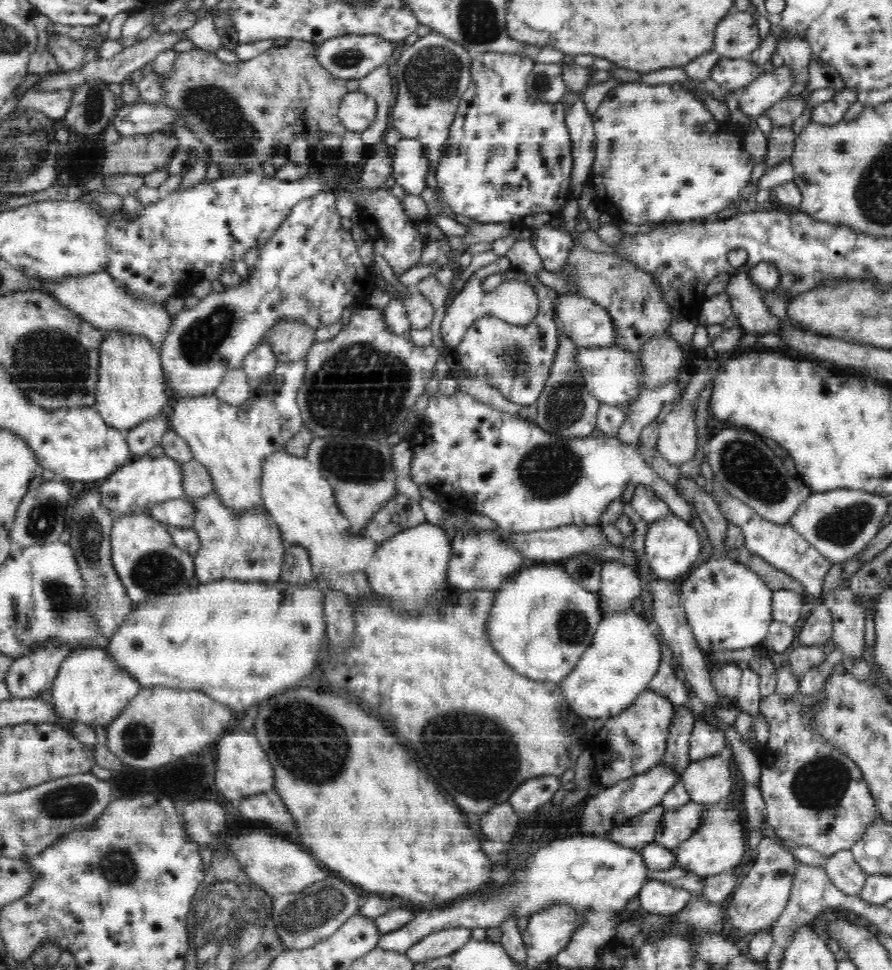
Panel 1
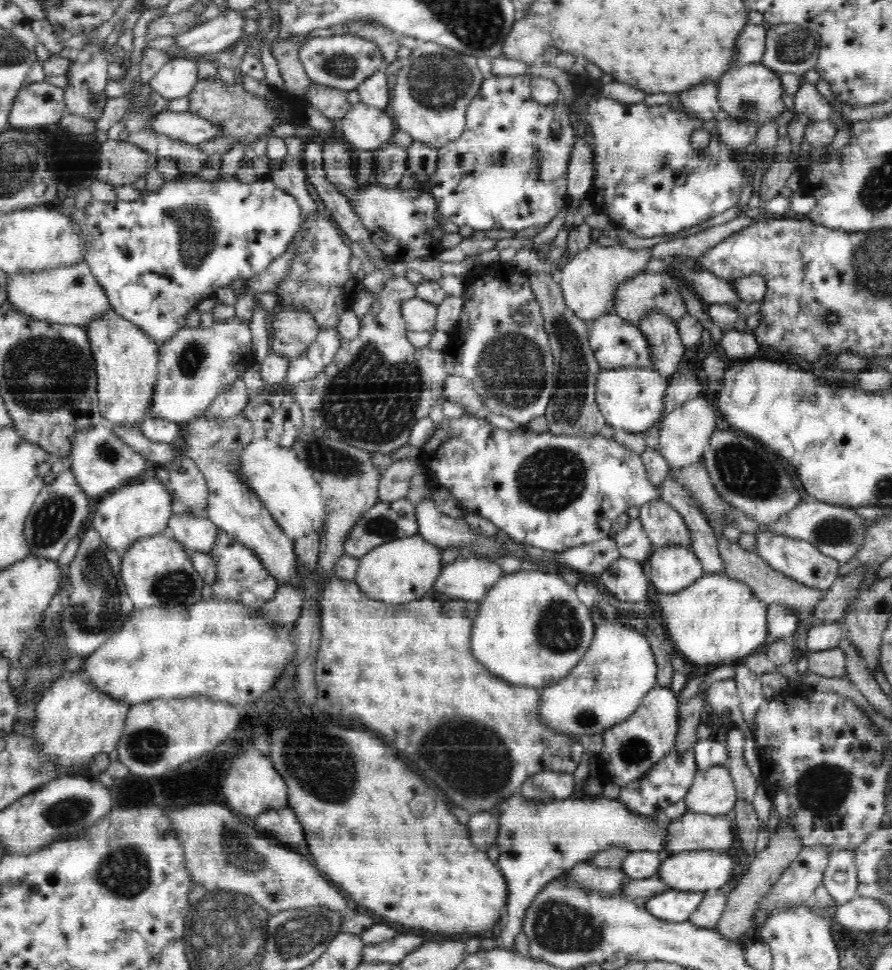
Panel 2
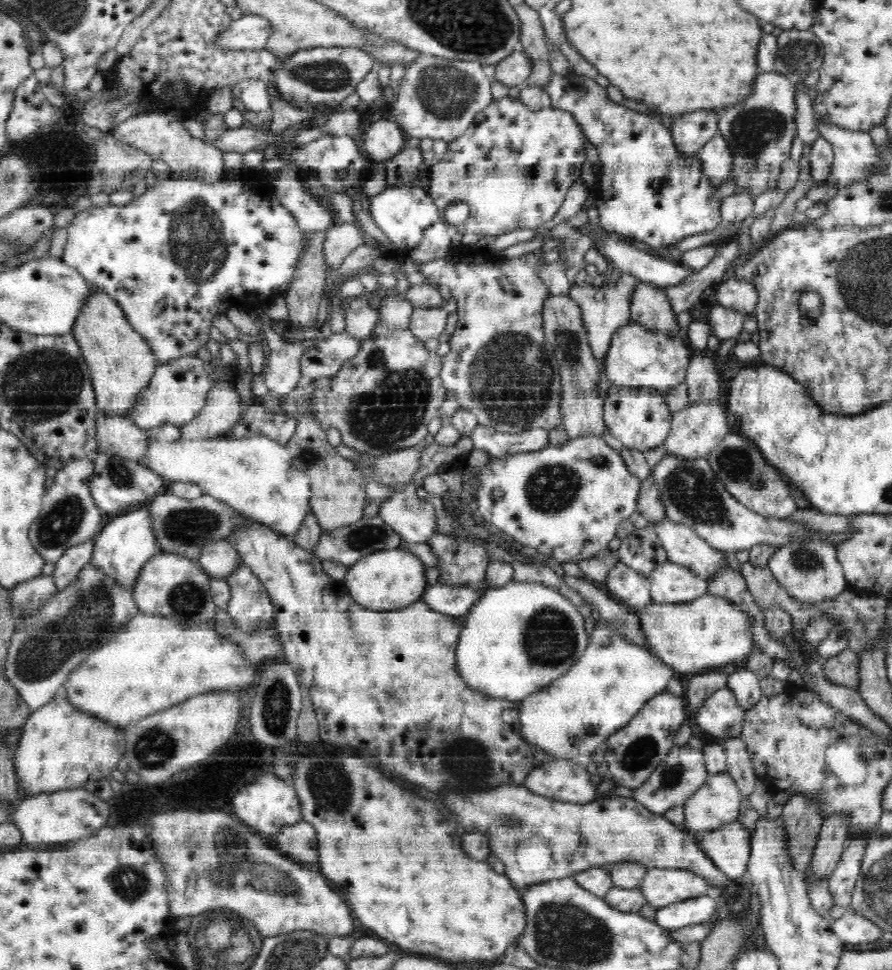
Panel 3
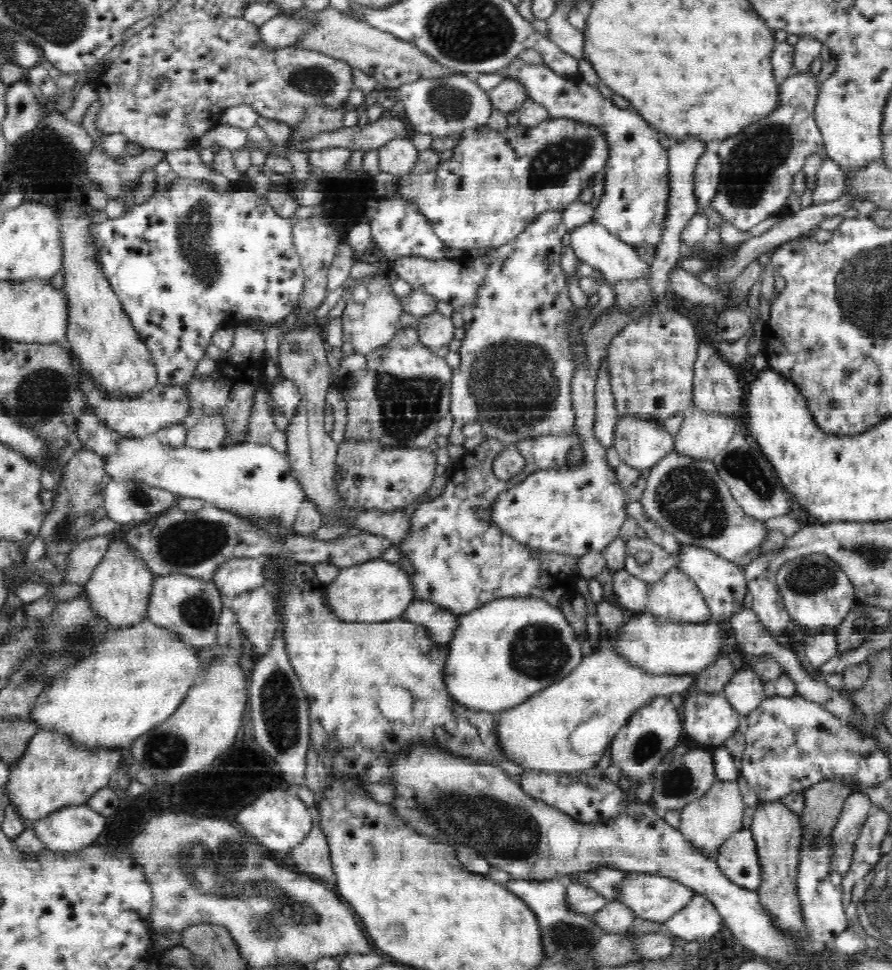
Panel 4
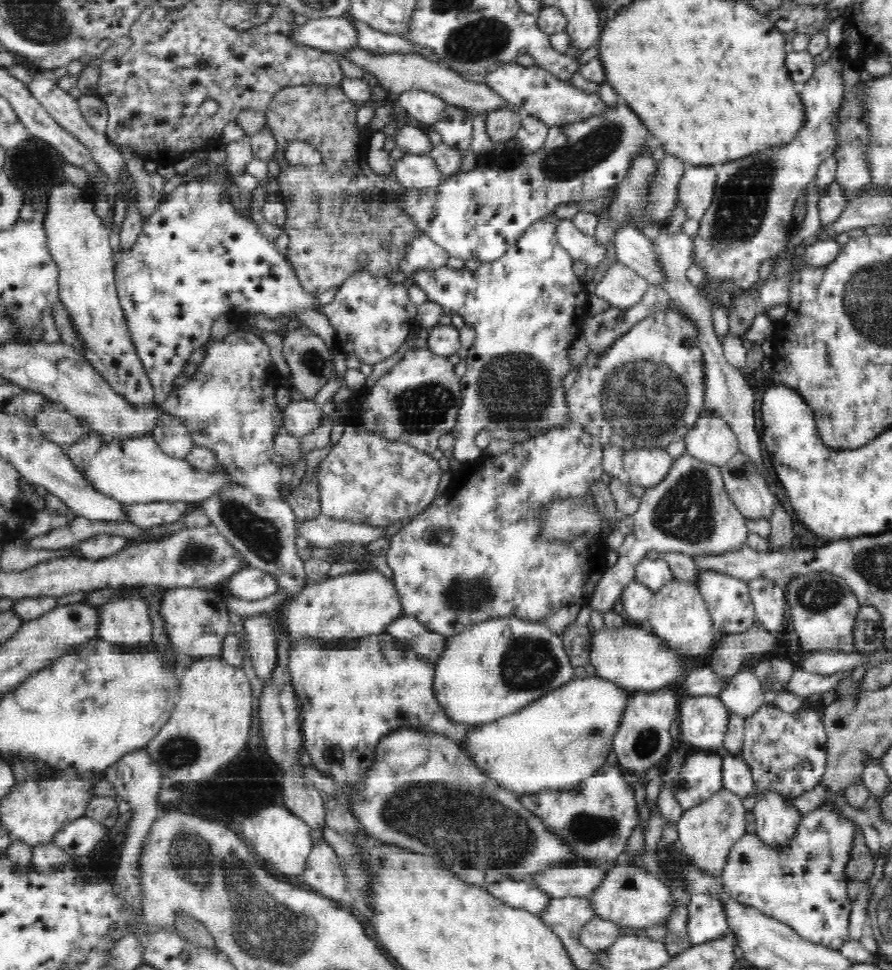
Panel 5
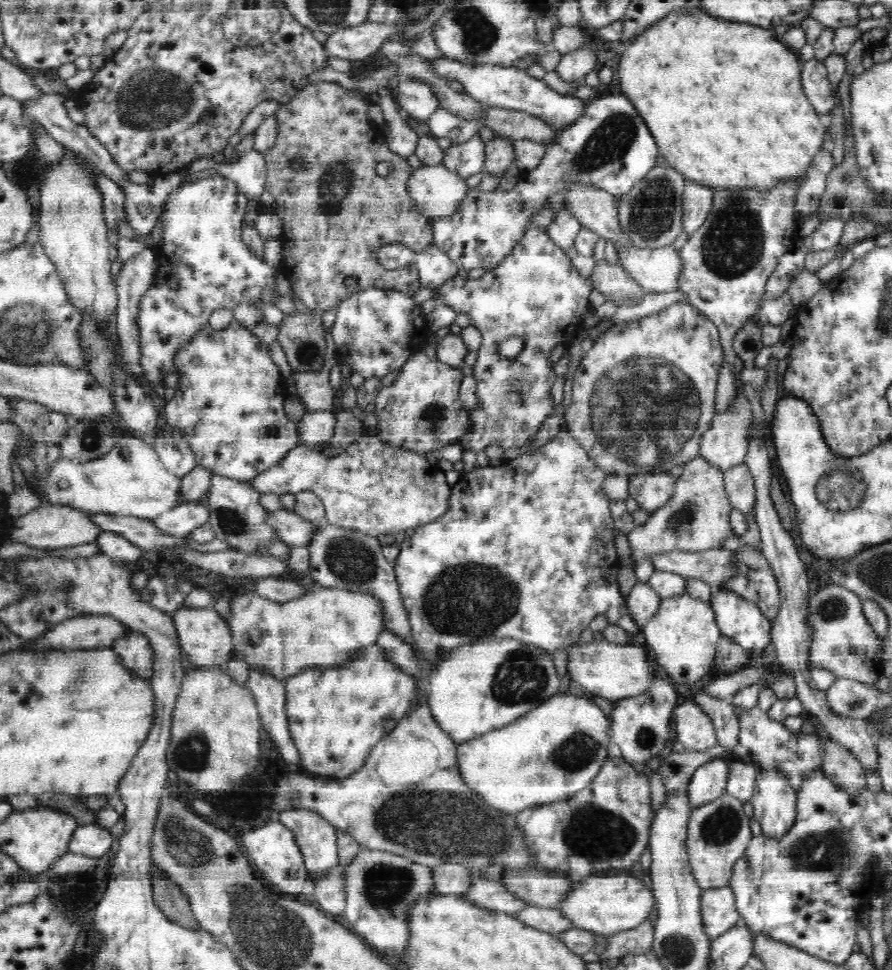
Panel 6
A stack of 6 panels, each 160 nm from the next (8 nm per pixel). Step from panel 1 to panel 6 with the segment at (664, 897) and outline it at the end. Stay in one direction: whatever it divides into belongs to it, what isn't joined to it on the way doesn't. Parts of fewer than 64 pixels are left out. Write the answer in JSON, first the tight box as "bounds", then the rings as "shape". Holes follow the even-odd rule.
{"bounds":[701,886,740,940],"shape":[[[729,886],[702,890],[701,908],[706,936],[712,940],[724,935],[740,918],[733,890]]]}

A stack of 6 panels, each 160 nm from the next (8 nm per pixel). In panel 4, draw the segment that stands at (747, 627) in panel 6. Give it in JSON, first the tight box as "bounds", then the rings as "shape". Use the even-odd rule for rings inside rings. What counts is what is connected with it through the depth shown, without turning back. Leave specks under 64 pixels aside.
{"bounds":[676,546,747,622],"shape":[[[679,546],[676,568],[694,581],[698,590],[704,595],[705,603],[716,621],[729,622],[729,618],[744,607],[747,579],[743,570],[734,562],[706,550],[704,547]]]}

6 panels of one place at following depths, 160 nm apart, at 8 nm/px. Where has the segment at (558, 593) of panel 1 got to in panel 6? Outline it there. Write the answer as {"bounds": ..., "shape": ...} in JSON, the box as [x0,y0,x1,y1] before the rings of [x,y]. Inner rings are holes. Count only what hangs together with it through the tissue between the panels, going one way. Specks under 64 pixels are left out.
{"bounds":[427,638,562,744],"shape":[[[515,638],[512,640],[478,639],[478,644],[468,643],[454,648],[454,652],[451,652],[448,658],[432,667],[427,698],[432,717],[456,744],[468,743],[469,740],[477,739],[487,732],[505,727],[559,693],[562,676],[558,674],[552,658],[553,655],[548,651],[538,652],[538,647],[526,648],[526,643],[518,644]]]}

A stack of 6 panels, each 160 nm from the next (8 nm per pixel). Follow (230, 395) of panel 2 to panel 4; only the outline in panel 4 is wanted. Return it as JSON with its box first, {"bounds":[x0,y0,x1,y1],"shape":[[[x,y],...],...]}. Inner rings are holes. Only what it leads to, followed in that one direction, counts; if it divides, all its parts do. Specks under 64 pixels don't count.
{"bounds":[185,415,227,451],"shape":[[[206,415],[197,423],[189,424],[185,446],[197,448],[199,451],[213,451],[222,447],[227,436],[227,425],[218,415]]]}

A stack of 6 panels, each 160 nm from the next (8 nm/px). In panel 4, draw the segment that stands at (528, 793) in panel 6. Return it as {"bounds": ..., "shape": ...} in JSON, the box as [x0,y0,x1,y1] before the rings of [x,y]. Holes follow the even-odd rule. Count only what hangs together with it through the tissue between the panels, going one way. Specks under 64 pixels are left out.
{"bounds":[496,639,697,774],"shape":[[[601,639],[597,648],[568,675],[549,684],[537,695],[532,695],[518,707],[502,711],[496,718],[498,743],[508,759],[526,766],[528,771],[542,771],[544,774],[580,774],[593,767],[609,748],[615,734],[627,724],[643,705],[654,697],[681,694],[695,683],[697,675],[650,675],[640,667],[626,662],[622,655],[616,655],[610,639]]]}

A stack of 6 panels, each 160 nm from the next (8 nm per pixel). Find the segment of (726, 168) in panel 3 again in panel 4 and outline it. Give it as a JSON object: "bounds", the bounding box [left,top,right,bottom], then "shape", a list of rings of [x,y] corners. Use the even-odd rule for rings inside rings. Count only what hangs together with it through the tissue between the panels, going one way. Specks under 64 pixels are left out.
{"bounds":[694,151,722,206],"shape":[[[706,151],[698,160],[694,170],[694,192],[698,206],[708,206],[718,194],[722,163],[718,154]]]}

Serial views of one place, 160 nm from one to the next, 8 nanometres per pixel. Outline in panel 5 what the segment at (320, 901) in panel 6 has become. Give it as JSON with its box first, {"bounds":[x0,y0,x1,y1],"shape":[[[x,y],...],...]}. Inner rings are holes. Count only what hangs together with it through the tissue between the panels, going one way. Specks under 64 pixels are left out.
{"bounds":[290,839,346,905],"shape":[[[324,839],[314,843],[305,870],[298,876],[298,880],[290,880],[320,893],[338,904],[344,905],[342,894],[346,888],[346,873],[341,860],[335,854],[334,848]]]}

